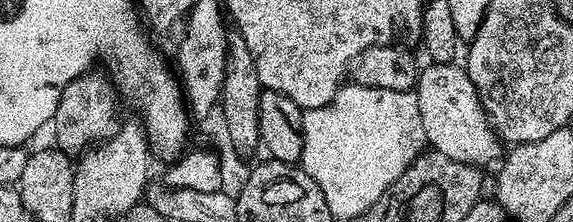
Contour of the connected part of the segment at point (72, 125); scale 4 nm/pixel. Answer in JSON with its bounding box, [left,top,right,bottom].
[52,70,120,158]

